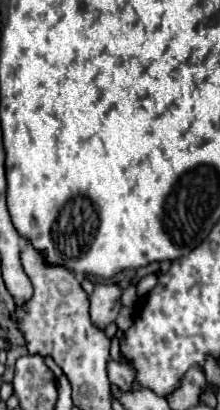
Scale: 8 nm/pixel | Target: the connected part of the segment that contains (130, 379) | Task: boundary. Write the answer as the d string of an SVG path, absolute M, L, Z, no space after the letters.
M109 359L107 373L109 373L111 383L121 383L121 387L129 387L129 383L135 385L135 371L125 363L117 363Z

